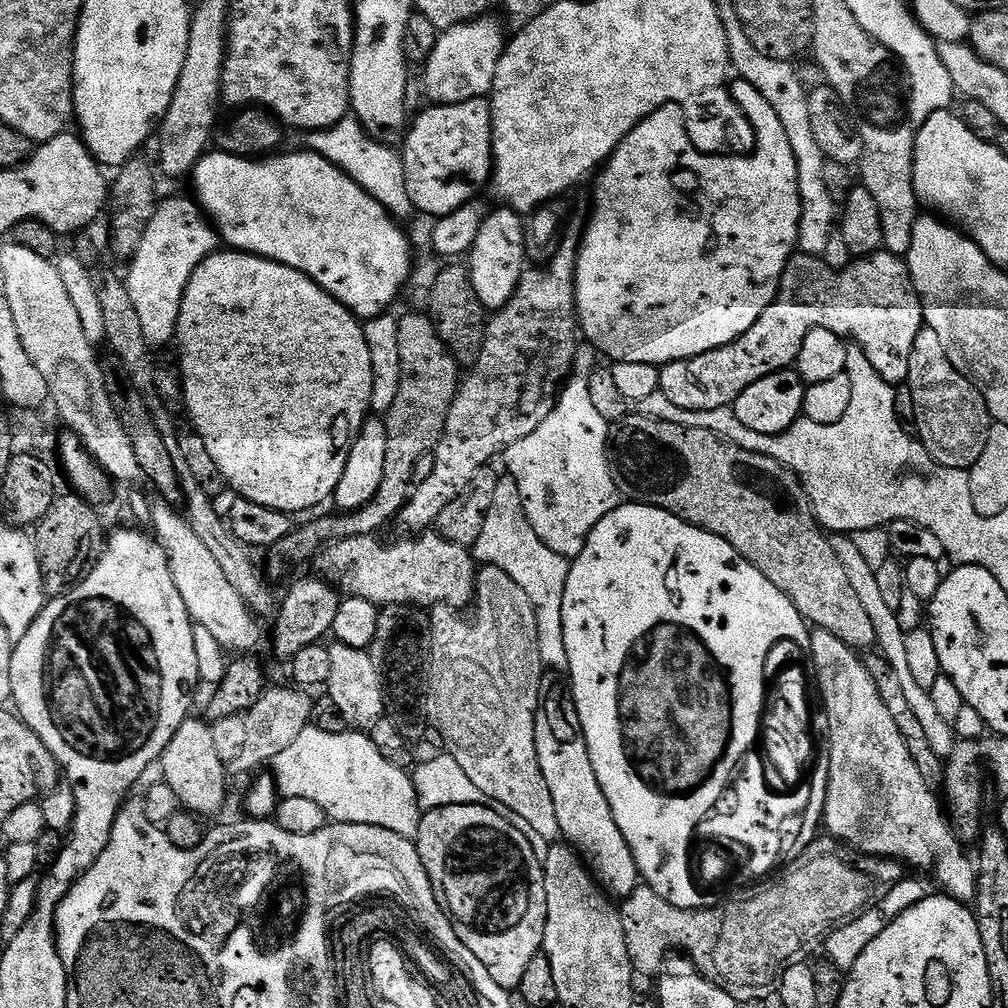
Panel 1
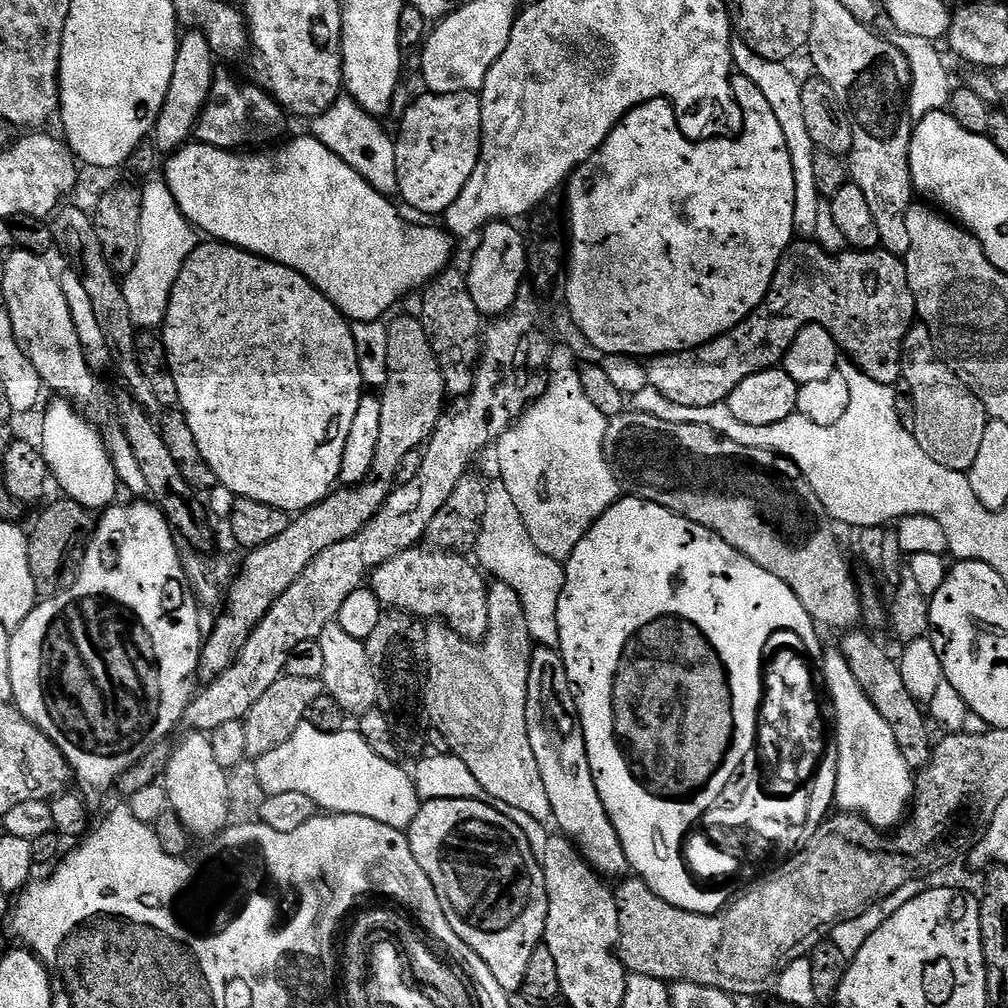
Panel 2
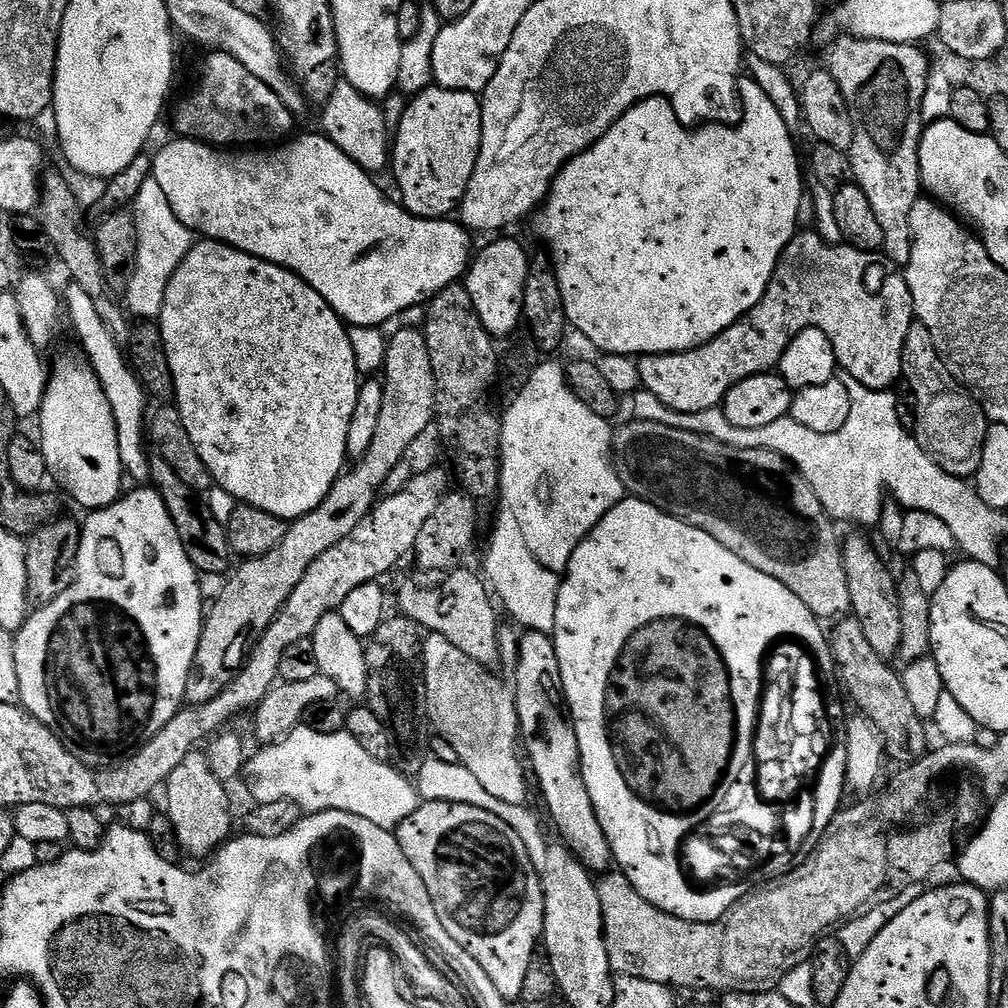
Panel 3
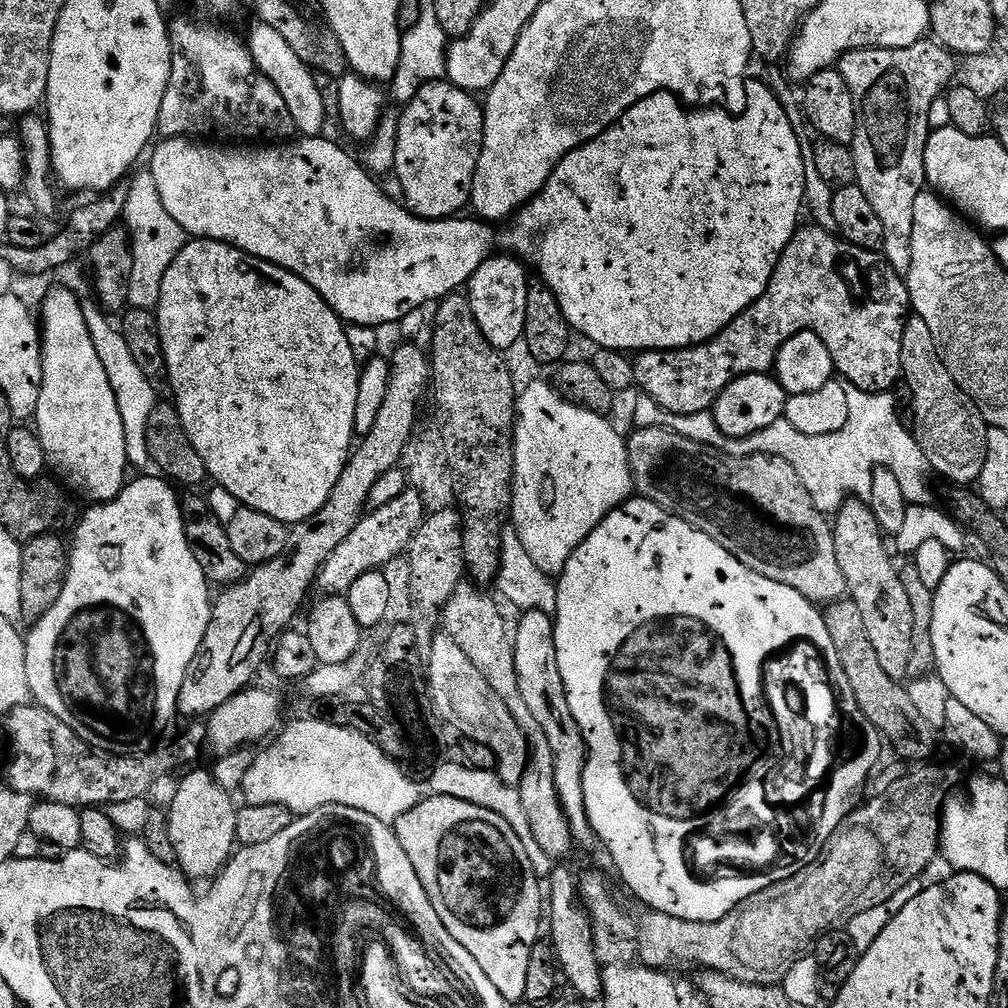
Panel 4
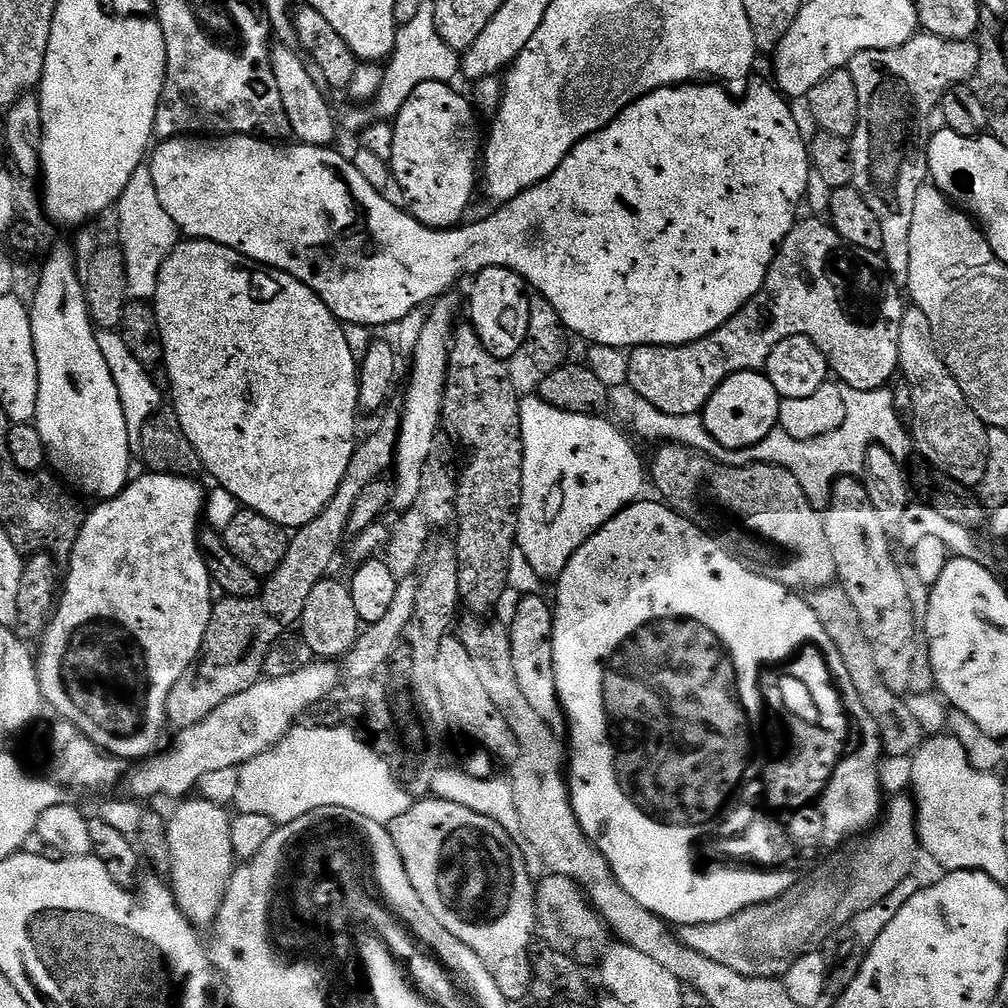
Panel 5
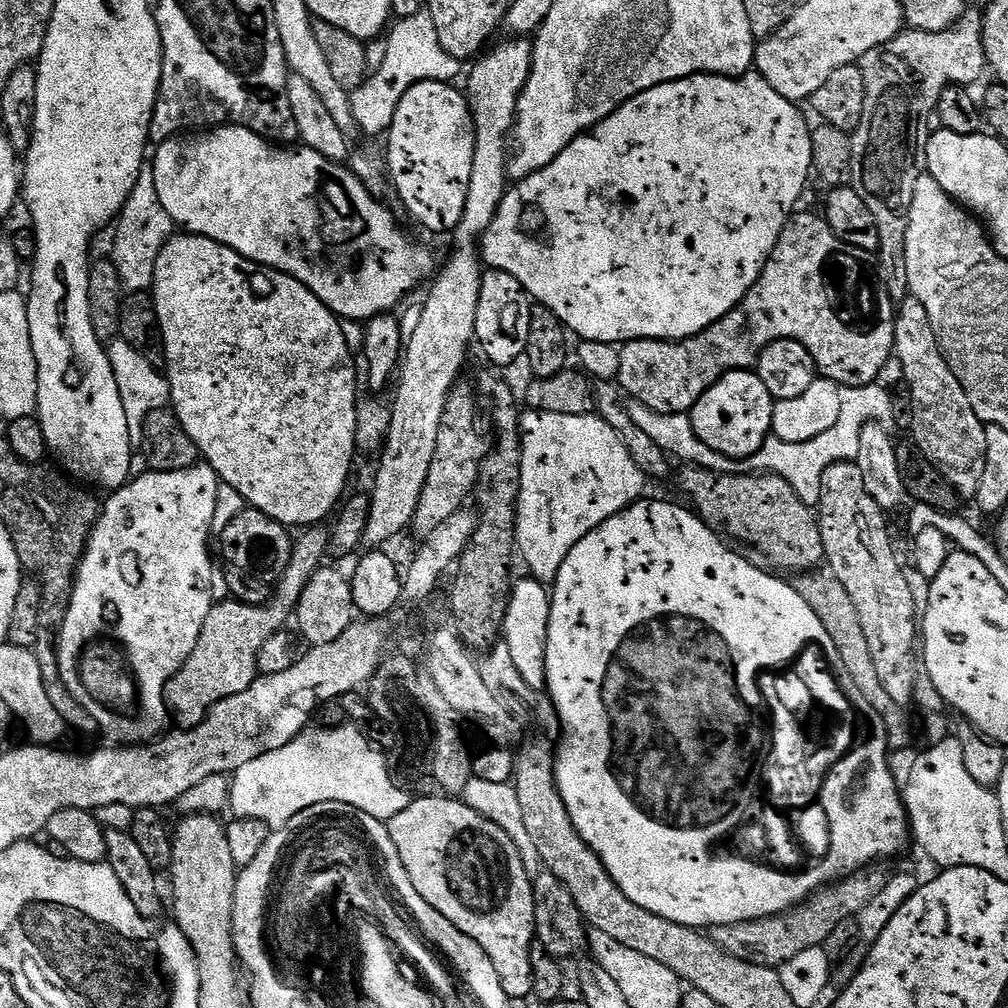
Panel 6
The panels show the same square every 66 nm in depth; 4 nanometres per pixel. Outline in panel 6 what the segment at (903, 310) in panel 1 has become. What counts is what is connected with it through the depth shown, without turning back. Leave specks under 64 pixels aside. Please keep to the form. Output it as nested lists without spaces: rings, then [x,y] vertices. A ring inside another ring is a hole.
[[[797,211],[782,230],[758,282],[733,312],[726,313],[697,336],[685,340],[630,340],[619,349],[618,384],[637,404],[650,406],[658,414],[691,413],[692,407],[710,386],[728,372],[748,370],[760,359],[762,350],[776,340],[797,340],[810,350],[817,373],[844,388],[875,384],[880,371],[891,361],[896,347],[896,308],[879,277],[877,261],[854,246],[844,244],[830,230],[823,215]]]

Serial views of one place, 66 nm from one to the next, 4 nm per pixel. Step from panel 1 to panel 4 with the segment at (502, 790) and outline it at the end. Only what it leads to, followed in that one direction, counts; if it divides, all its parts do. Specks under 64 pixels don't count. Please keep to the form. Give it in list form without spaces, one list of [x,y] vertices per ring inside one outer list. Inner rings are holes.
[[[437,635],[434,641],[436,656],[436,684],[434,680],[434,712],[441,716],[456,732],[461,732],[468,740],[489,748],[500,759],[498,775],[513,786],[519,785],[528,768],[529,753],[526,751],[526,737],[521,732],[510,710],[490,690],[490,682],[478,674],[478,666],[454,646],[449,636]]]

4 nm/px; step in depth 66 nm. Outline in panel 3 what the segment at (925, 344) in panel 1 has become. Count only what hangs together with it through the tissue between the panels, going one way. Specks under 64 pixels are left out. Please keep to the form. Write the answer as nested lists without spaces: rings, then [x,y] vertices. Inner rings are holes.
[[[919,322],[910,326],[904,347],[904,374],[907,387],[916,399],[916,426],[914,435],[922,450],[946,474],[961,478],[975,477],[982,466],[982,446],[986,446],[989,418],[968,389],[963,388],[944,368],[930,330]]]

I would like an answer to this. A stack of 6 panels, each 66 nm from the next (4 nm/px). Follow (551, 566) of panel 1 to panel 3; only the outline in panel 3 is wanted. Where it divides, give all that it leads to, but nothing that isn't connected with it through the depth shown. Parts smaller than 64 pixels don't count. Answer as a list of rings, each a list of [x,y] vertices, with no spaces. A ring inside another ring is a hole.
[[[501,507],[499,511],[496,521],[492,524],[492,533],[488,536],[488,549],[484,552],[483,575],[491,591],[498,597],[502,608],[504,603],[505,610],[521,624],[521,629],[551,634],[558,610],[561,577],[557,573],[546,570],[542,562],[534,558],[530,546],[526,546],[522,526],[518,518],[514,518],[511,510]]]

